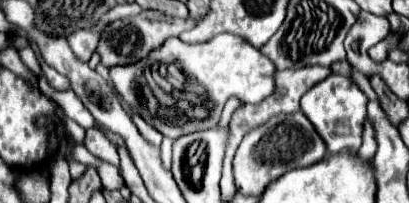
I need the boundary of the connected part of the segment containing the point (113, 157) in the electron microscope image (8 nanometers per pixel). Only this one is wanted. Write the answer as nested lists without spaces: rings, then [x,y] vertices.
[[[89,129],[87,131],[87,137],[85,137],[85,147],[97,155],[99,159],[105,159],[109,161],[111,165],[119,167],[119,153],[117,153],[117,147],[107,139],[107,135],[101,131],[101,129]]]

